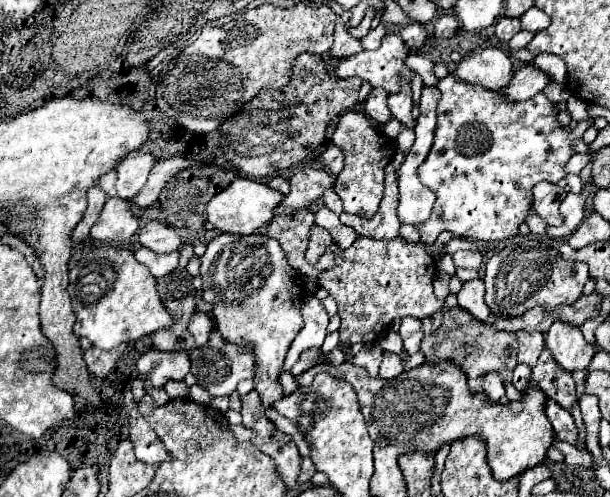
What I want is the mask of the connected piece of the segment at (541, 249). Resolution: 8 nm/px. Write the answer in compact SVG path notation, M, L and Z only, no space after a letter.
M519 234L497 250L485 264L485 302L495 316L511 318L521 316L531 308L553 308L561 302L577 302L583 294L583 286L589 280L587 264L565 260L559 250L549 242L549 236Z

